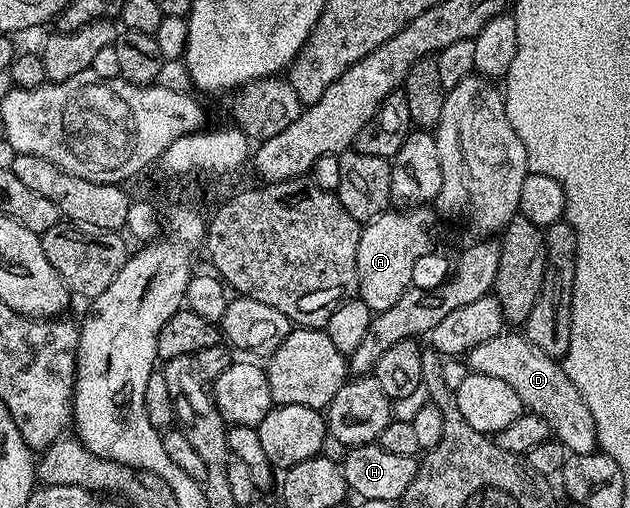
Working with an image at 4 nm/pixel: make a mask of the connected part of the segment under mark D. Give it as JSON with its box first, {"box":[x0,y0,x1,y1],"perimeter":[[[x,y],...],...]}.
{"box":[465,333,599,454],"perimeter":[[[504,333],[489,341],[481,341],[481,345],[467,352],[465,362],[474,374],[497,377],[505,381],[505,385],[510,385],[517,397],[521,397],[524,408],[530,414],[544,419],[551,426],[552,436],[560,441],[570,454],[596,454],[599,441],[597,429],[593,425],[593,413],[589,413],[589,405],[585,405],[581,393],[577,393],[577,385],[569,381],[562,362],[529,342],[526,334]]]}

